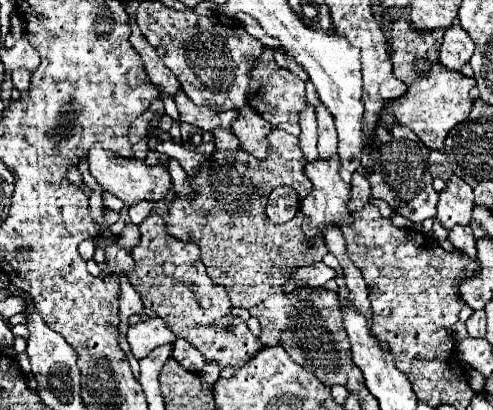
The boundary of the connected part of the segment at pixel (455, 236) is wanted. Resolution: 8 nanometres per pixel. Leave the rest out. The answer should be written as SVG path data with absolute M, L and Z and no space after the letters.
M470 226L452 228L452 232L448 232L448 238L456 246L456 250L466 252L470 258L476 260L476 240L472 236L472 228Z

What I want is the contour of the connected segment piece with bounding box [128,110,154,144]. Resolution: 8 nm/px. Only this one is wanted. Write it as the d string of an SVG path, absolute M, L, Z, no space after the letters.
M147 110L131 124L132 129L129 128L128 135L131 144L138 143L143 137L147 135L147 128L153 117L154 114Z

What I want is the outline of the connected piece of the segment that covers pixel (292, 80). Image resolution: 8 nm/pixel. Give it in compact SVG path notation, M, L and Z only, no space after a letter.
M264 48L262 56L258 58L258 64L250 70L250 86L248 86L248 104L272 126L280 122L292 122L298 118L298 114L306 108L306 96L304 96L304 82L296 78L292 72L278 68L274 62L274 50Z

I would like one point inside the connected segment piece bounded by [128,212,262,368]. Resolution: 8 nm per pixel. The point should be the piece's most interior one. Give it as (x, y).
(171, 280)

